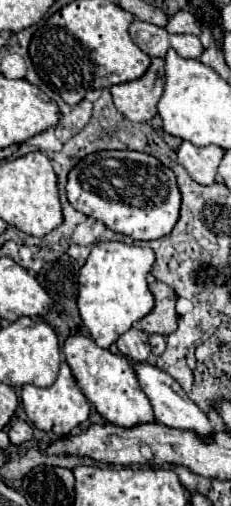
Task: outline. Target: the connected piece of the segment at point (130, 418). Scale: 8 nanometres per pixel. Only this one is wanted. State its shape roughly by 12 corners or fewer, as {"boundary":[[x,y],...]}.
{"boundary":[[69,336],[77,384],[111,424],[155,422],[131,362]]}

